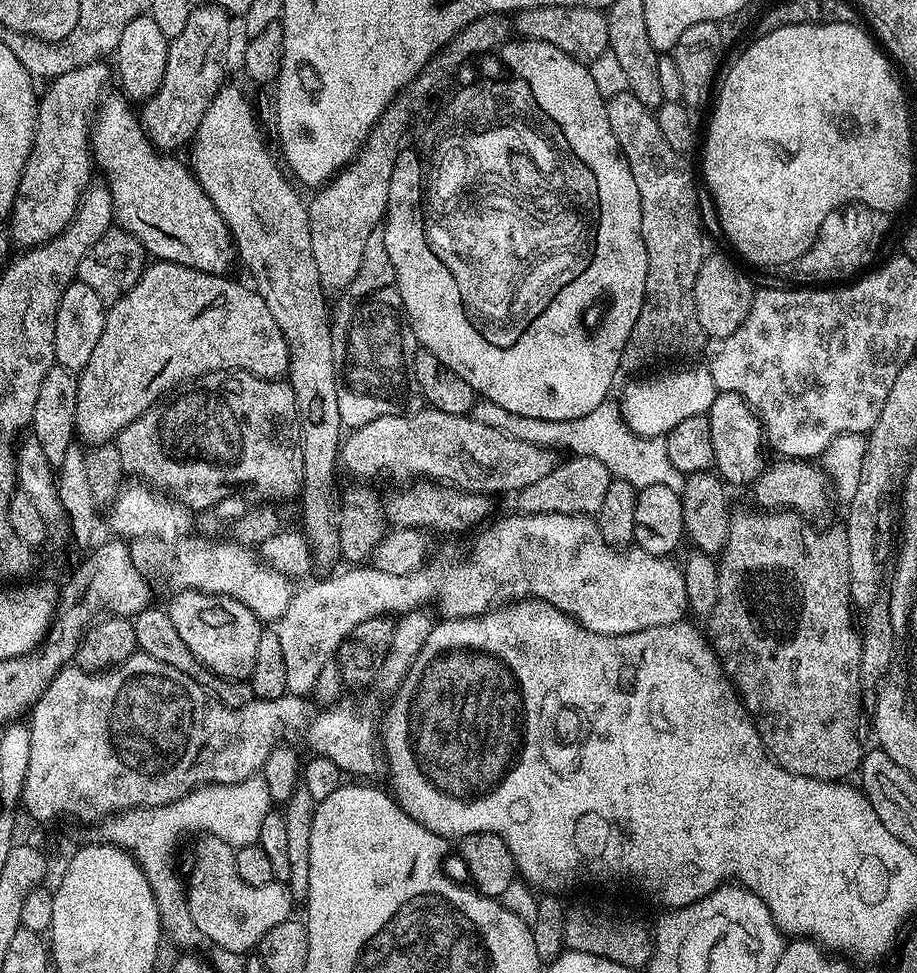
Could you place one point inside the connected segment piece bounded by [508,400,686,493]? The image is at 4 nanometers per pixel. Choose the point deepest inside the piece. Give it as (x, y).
(641, 461)

